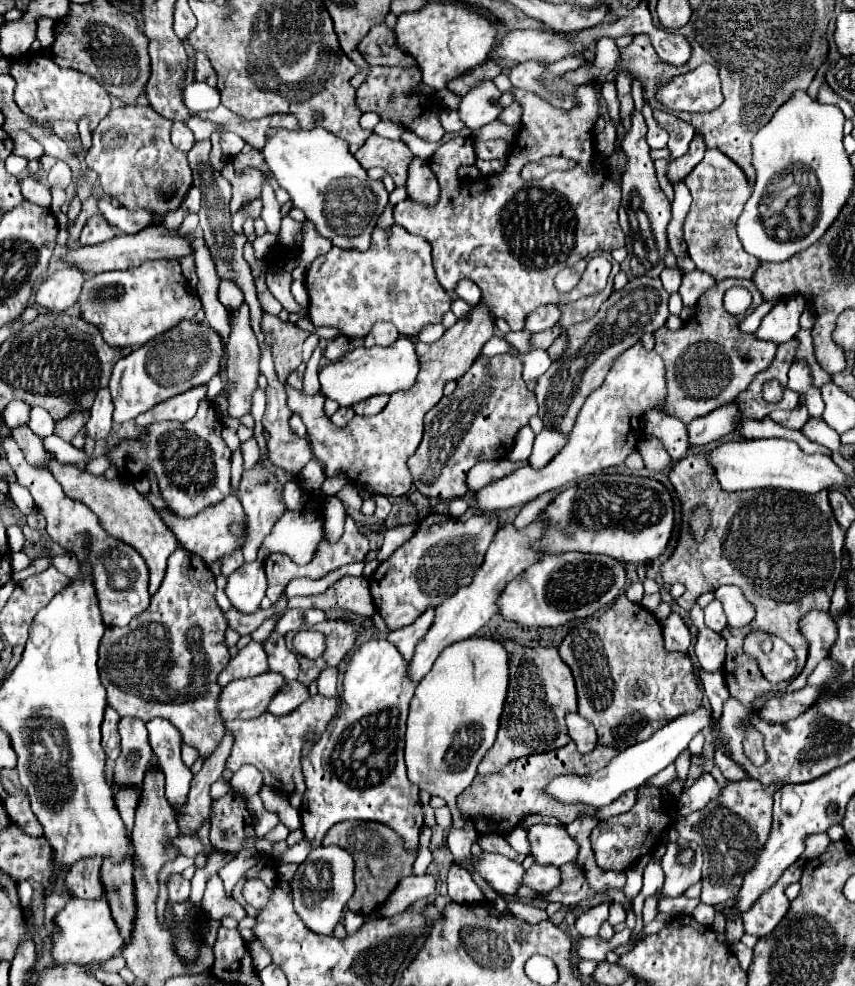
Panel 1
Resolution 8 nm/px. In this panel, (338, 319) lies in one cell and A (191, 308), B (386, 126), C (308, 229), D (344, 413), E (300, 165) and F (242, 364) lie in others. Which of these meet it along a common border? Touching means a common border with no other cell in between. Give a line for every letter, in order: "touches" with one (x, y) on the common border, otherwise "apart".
A: apart
B: apart
C: touches (313, 260)
D: apart
E: touches (354, 247)
F: apart

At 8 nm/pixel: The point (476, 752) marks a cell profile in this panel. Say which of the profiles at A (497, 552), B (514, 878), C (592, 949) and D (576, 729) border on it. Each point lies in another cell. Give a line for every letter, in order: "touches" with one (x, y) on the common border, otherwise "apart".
A: touches (441, 652)
B: apart
C: apart
D: apart

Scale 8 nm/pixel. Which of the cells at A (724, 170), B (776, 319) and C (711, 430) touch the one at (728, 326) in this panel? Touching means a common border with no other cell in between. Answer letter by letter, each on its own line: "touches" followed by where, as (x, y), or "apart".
A: touches (735, 277)
B: touches (765, 340)
C: touches (710, 412)

